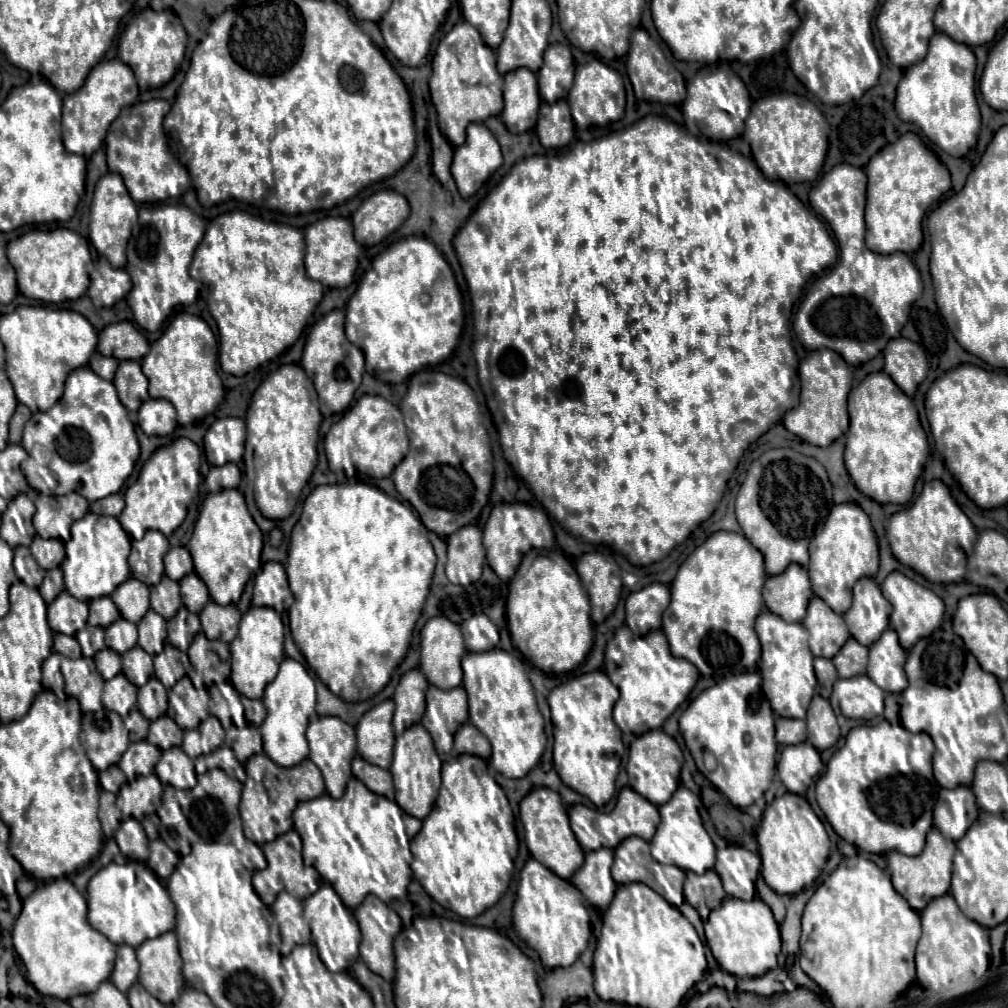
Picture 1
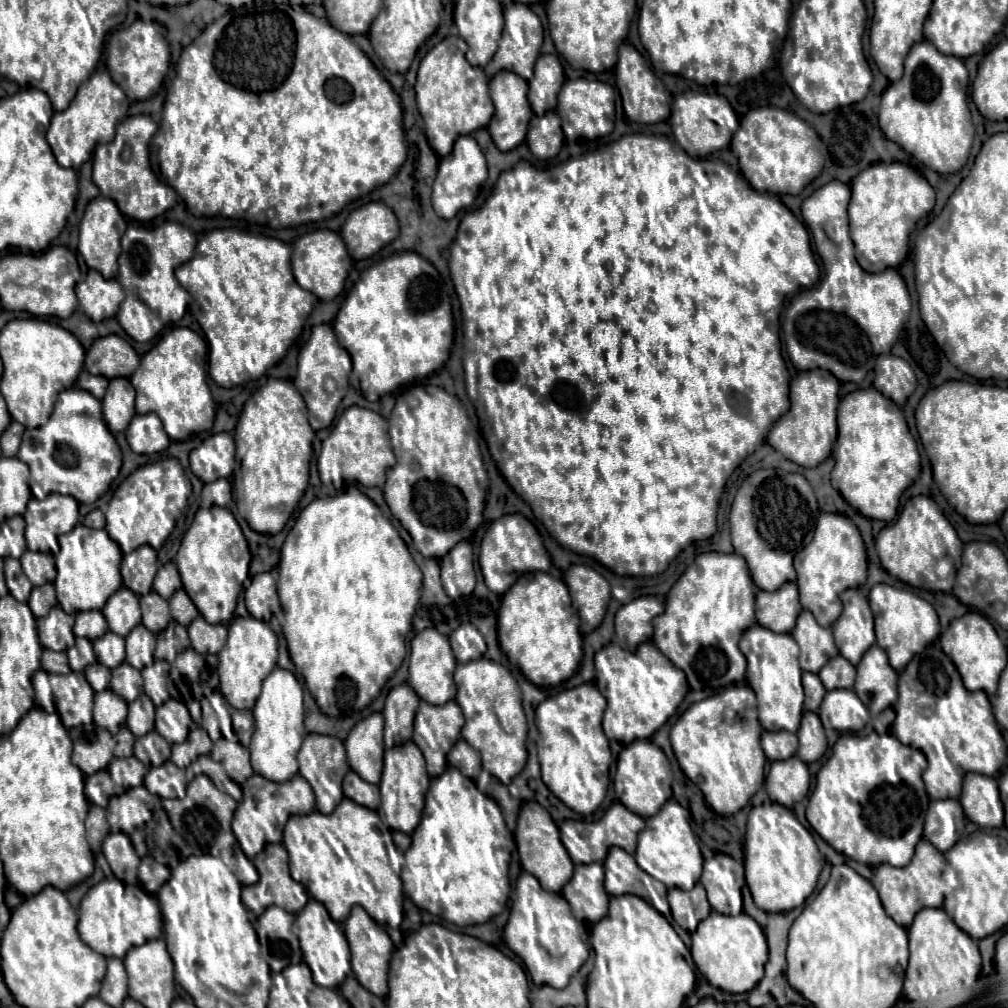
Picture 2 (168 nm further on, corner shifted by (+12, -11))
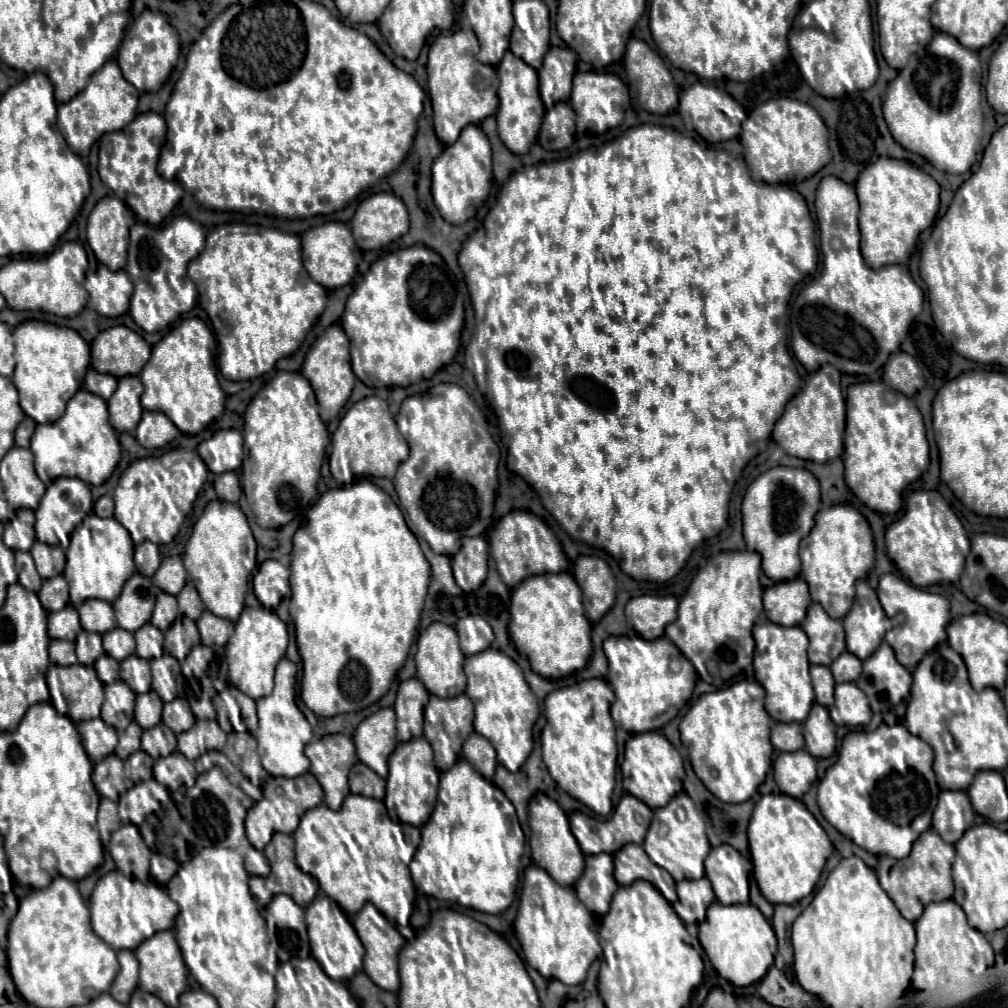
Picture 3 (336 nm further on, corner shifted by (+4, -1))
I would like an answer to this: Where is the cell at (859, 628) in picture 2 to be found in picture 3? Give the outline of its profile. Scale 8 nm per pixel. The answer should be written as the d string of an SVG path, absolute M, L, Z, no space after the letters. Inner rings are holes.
M857 582L857 596L853 608L843 618L847 650L859 660L869 658L881 644L887 632L887 616L879 606L877 592L865 582Z

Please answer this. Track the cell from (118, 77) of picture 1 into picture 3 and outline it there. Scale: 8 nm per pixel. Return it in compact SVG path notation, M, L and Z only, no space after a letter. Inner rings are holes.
M109 60L107 64L103 64L101 70L97 70L91 76L91 80L89 80L89 84L83 92L79 92L73 100L69 100L65 104L59 104L59 108L57 108L57 128L65 136L69 148L75 154L87 156L91 146L107 130L121 130L123 126L127 126L127 122L131 122L135 118L137 102L139 102L139 92L135 90L135 86L131 86L123 78L119 64L115 60Z

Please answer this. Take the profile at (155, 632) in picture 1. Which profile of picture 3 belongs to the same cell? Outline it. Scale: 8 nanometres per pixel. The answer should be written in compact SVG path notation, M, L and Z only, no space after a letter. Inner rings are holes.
M151 624L141 626L135 632L135 640L137 640L137 656L145 658L145 660L153 660L153 658L161 658L163 654L163 632Z

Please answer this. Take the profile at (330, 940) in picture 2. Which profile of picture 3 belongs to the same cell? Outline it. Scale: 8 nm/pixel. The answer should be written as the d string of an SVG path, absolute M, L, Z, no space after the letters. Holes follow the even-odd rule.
M317 896L311 906L305 908L307 918L307 930L309 930L309 944L311 944L311 956L323 966L325 974L333 980L347 982L351 980L359 970L363 970L363 954L365 948L355 934L355 929L347 915L335 906L334 901L327 896Z

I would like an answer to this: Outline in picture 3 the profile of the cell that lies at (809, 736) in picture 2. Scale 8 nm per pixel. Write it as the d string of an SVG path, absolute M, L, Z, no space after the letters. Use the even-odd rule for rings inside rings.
M813 704L807 720L803 722L805 750L815 758L829 758L836 751L837 736L835 724L829 718L825 706Z

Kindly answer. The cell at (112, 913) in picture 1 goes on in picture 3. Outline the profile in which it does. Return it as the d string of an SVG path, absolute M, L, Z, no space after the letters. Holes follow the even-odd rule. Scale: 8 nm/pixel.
M117 870L99 878L89 900L89 910L93 932L101 940L105 940L113 950L135 950L141 942L145 942L159 930L173 928L175 916L179 914L179 906L171 902L171 898L165 892L165 886L159 886L155 882L145 884L141 880L131 880L119 874Z

